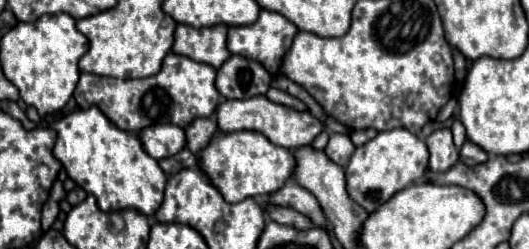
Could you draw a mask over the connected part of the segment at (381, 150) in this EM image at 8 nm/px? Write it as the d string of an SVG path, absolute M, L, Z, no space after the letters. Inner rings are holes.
M395 128L387 132L379 132L367 144L355 148L347 168L347 192L351 200L363 206L367 212L375 212L381 204L385 204L395 192L407 188L415 180L419 180L429 168L429 150L427 144L411 134L405 128Z

